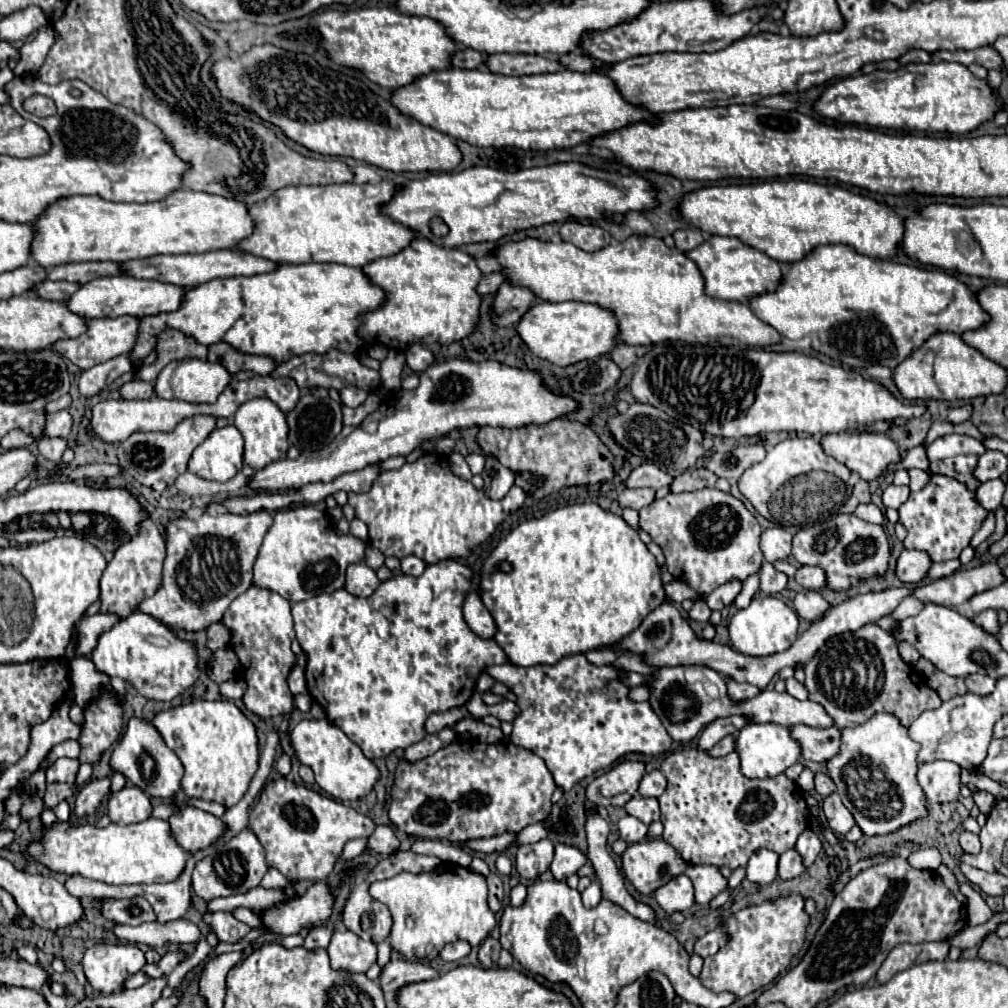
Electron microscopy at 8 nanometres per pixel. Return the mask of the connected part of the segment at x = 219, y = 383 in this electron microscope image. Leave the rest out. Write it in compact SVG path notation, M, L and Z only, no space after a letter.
M176 360L170 362L158 376L154 390L156 396L166 400L184 400L192 404L212 404L222 394L222 390L232 382L232 374L220 364L220 362L208 362L208 360Z

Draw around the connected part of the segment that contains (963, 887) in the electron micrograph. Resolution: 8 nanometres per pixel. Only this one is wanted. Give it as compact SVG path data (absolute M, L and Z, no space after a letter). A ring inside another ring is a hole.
M960 882L958 884L960 892L968 898L968 926L978 926L978 924L986 924L992 918L992 910L988 908L988 904L984 902L984 898L980 896L980 892L968 884L968 882Z

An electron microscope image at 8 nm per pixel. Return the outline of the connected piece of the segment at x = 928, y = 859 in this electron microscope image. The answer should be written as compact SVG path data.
M926 848L926 850L912 852L910 858L908 858L908 862L910 862L912 868L918 868L918 870L932 870L932 872L936 872L938 866L942 864L940 852L938 852L936 848Z

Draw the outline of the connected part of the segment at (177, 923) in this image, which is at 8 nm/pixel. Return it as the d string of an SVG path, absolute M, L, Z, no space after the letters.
M174 920L174 922L144 922L140 926L124 926L114 924L108 928L118 940L134 942L134 944L148 944L150 948L160 948L164 944L184 944L184 942L198 942L200 930L196 924L188 920Z

